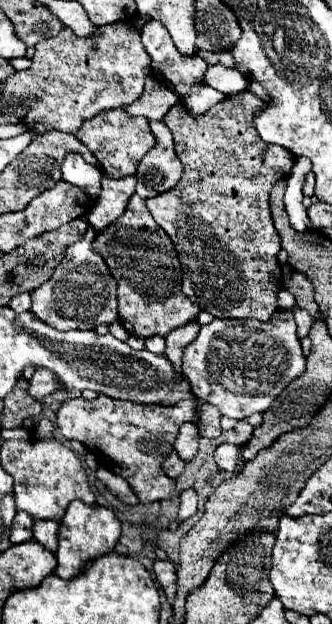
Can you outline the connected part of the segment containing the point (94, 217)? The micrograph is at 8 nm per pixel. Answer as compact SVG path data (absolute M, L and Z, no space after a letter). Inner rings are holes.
M124 176L118 180L102 178L102 192L88 216L90 224L96 230L104 230L110 222L120 218L120 214L128 206L128 198L132 198L132 194L136 192L136 182L136 176Z

